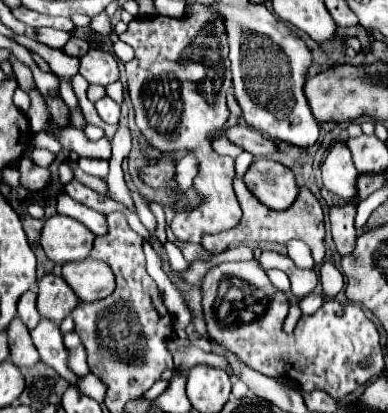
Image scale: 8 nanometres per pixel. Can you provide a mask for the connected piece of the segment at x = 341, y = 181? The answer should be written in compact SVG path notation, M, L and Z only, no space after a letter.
M336 141L333 147L330 147L320 169L322 169L322 183L328 191L346 201L356 197L358 171L352 163L352 155L346 141Z

